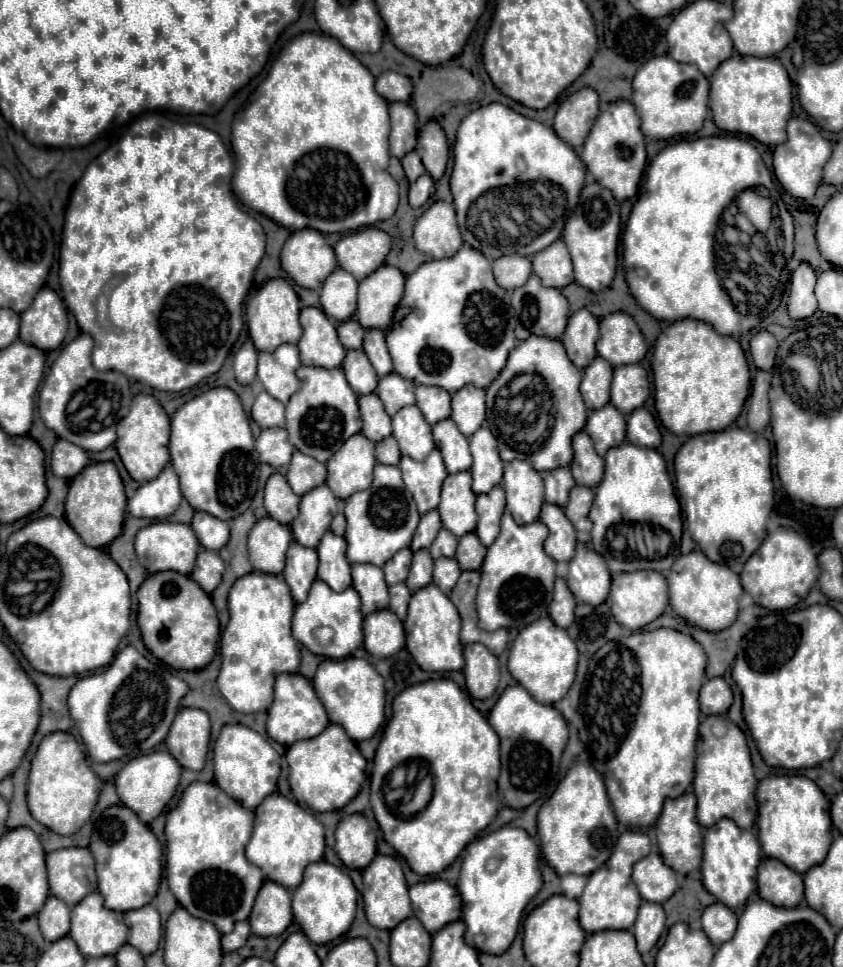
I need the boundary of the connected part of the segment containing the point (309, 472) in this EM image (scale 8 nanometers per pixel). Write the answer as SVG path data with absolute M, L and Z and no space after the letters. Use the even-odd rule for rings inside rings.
M294 450L286 480L292 486L292 490L298 496L302 496L304 492L308 492L308 488L316 488L316 484L324 484L324 480L326 480L324 464L312 456L306 456L306 454Z

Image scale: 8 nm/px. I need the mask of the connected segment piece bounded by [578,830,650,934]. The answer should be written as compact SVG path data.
M626 830L620 834L614 852L608 858L608 864L604 864L596 872L592 872L592 876L588 876L588 884L582 892L582 896L578 898L578 902L580 902L578 920L580 920L580 926L588 934L600 932L600 930L630 930L632 928L642 900L640 900L640 894L636 892L636 886L632 884L630 874L632 874L632 866L648 854L650 854L648 836L644 832Z

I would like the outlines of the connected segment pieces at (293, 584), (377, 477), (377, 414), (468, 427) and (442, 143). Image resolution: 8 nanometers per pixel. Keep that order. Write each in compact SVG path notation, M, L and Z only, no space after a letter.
M292 542L286 556L284 580L292 590L294 602L304 602L312 582L316 580L316 550L304 548L302 544Z
M376 464L374 466L374 482L372 484L384 484L384 488L390 490L402 490L402 472L398 466L384 466Z
M360 394L358 396L360 416L362 416L362 434L368 436L372 442L384 440L384 436L390 436L390 416L384 412L384 404L380 404L380 398L372 394Z
M464 386L452 394L452 416L464 436L472 436L486 418L484 390L476 386Z
M430 120L420 130L416 152L422 158L426 172L434 180L440 180L442 174L446 172L446 164L448 164L448 140L446 140L442 126L436 120Z

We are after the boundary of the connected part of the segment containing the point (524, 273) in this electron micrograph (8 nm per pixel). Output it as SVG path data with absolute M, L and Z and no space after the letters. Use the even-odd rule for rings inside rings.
M500 256L492 262L496 284L504 290L514 290L520 284L526 284L528 276L532 274L532 262L524 256Z

